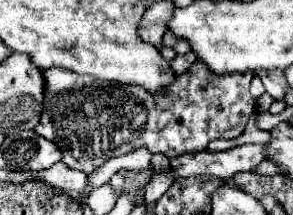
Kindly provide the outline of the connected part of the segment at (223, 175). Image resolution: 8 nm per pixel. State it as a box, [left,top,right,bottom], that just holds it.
[170,145,266,181]

